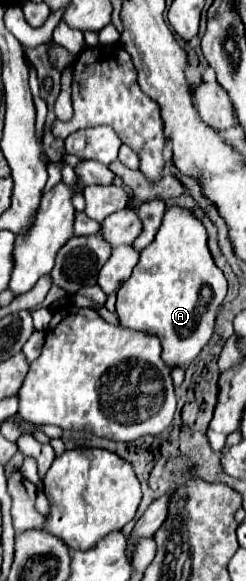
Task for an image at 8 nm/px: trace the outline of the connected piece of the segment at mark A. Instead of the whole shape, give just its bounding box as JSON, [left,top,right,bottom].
[116,206,226,366]

